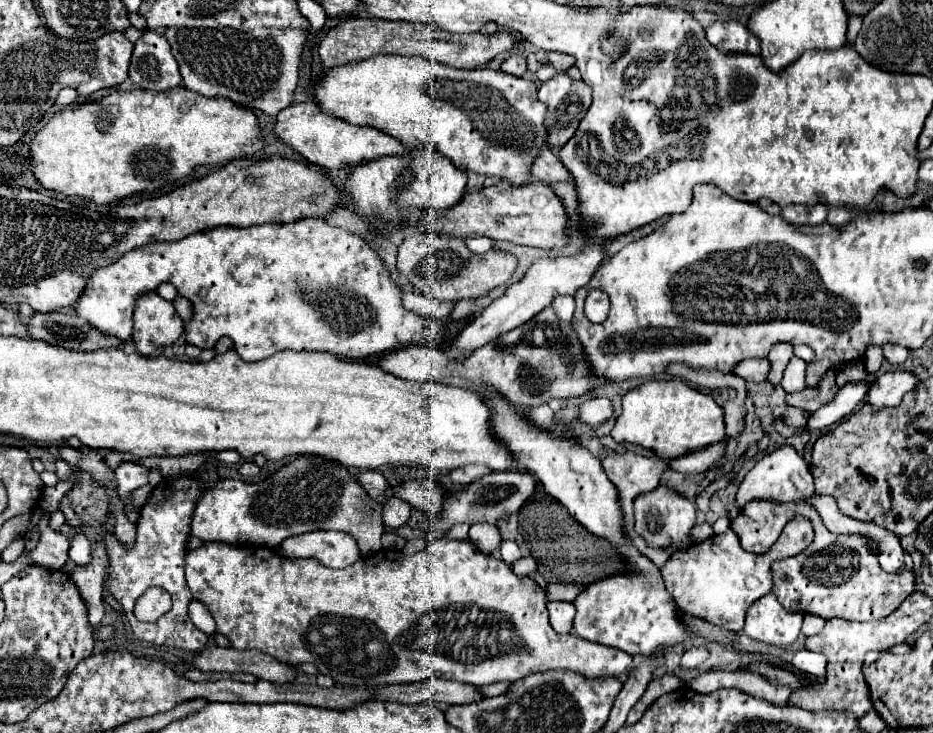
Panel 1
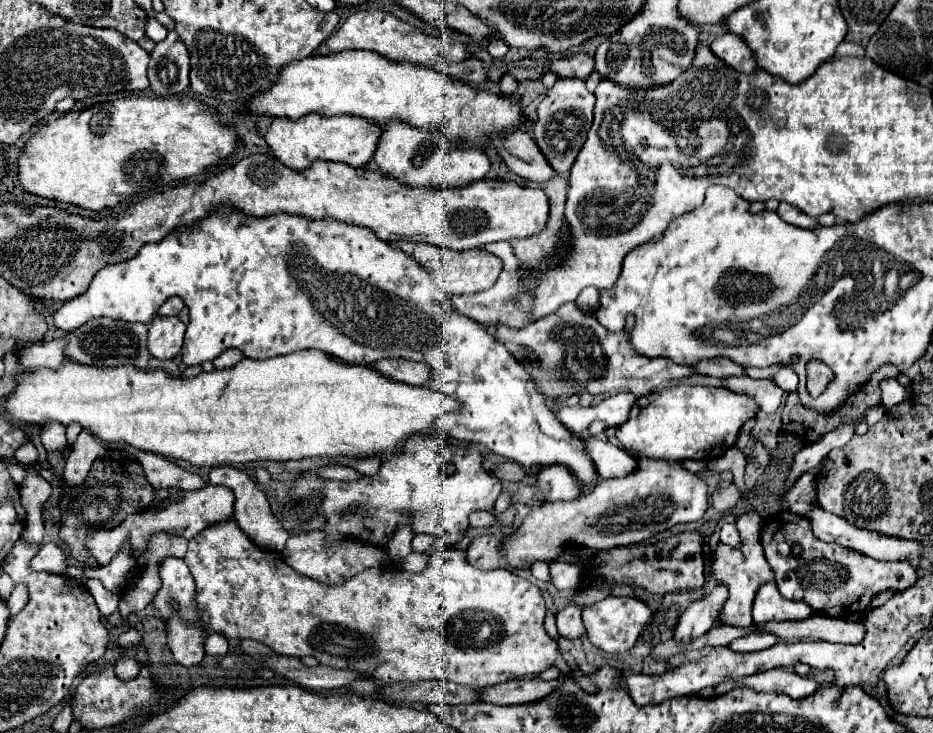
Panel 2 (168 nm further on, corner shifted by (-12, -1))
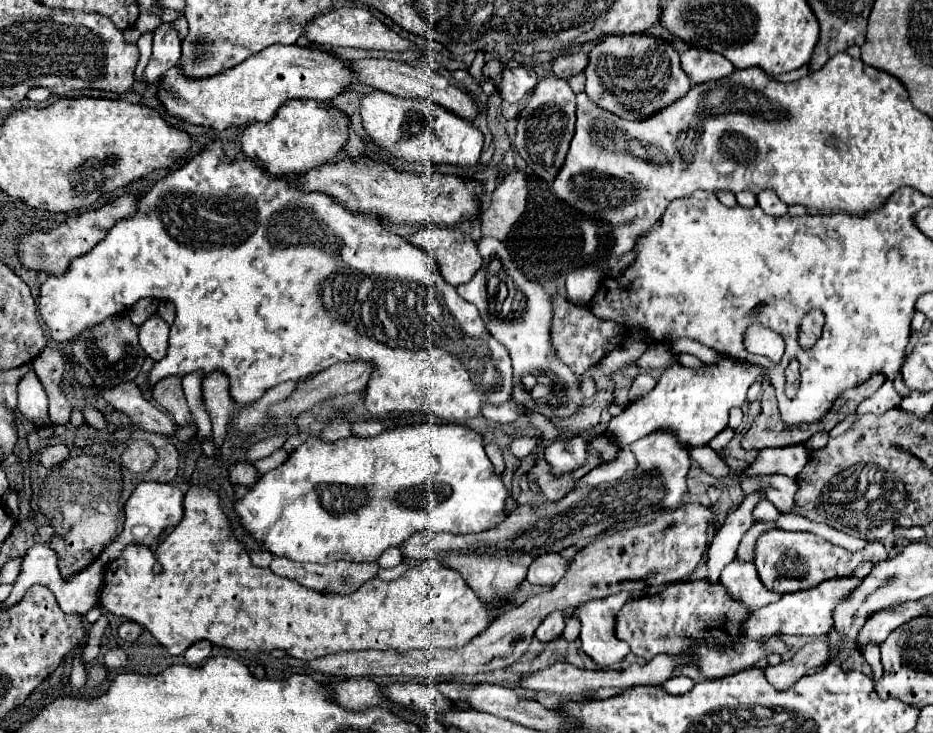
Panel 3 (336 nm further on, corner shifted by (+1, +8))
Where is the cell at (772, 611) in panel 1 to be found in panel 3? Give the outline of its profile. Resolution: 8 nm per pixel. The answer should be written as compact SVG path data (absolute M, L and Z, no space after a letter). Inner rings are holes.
M733 559L719 575L719 583L733 593L735 599L743 601L745 605L751 605L751 609L765 607L769 603L779 601L779 593L771 593L769 589L763 589L763 583L759 581L755 573L753 563L741 563Z

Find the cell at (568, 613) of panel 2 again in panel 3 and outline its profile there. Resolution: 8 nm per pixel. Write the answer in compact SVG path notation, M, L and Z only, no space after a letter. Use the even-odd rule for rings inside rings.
M555 611L543 619L535 635L539 641L547 643L547 641L555 641L563 633L563 629L565 629L565 617L561 611Z

